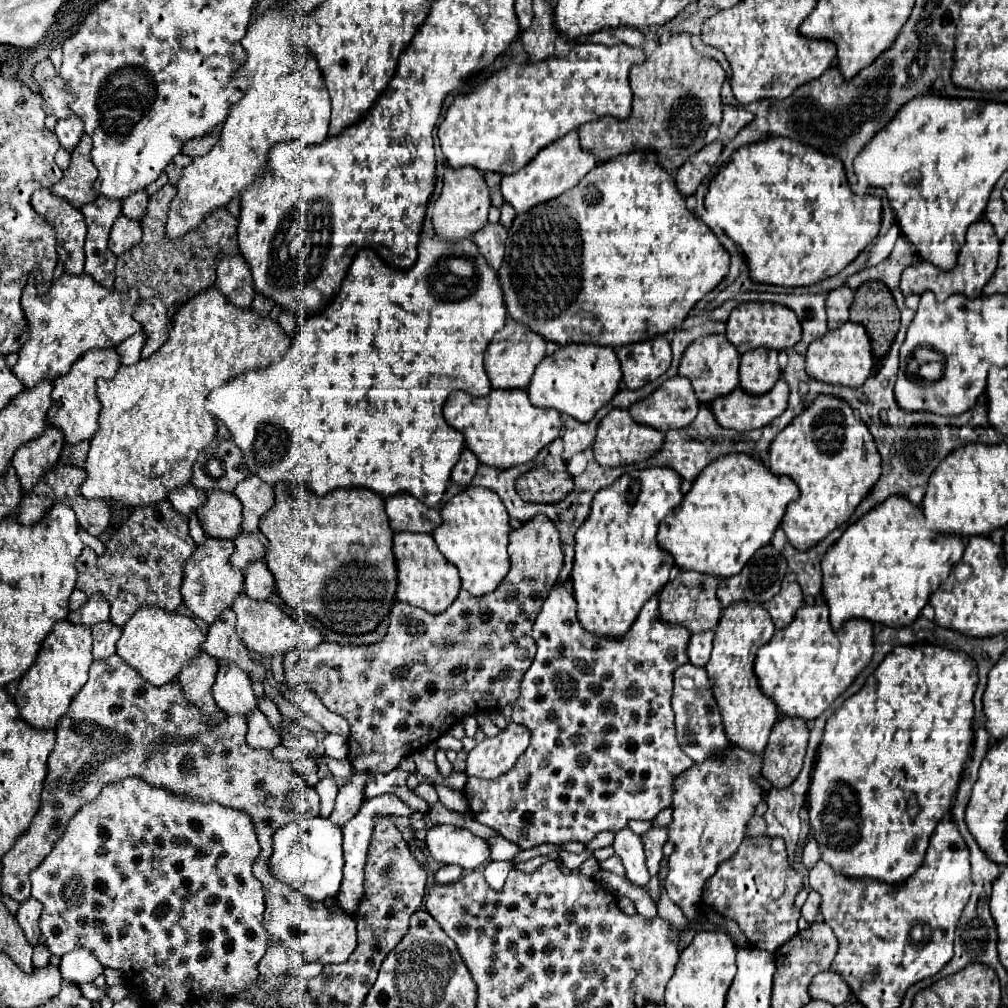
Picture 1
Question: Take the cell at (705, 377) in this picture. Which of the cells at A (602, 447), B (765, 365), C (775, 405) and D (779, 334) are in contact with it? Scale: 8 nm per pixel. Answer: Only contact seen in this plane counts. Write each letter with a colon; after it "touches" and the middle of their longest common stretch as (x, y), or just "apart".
A: apart
B: touches (738, 370)
C: touches (723, 395)
D: touches (732, 343)

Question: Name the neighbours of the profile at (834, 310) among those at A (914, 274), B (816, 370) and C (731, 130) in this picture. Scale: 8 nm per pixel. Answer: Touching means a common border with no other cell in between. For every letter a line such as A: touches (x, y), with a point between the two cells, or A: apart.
A: apart
B: touches (839, 325)
C: apart

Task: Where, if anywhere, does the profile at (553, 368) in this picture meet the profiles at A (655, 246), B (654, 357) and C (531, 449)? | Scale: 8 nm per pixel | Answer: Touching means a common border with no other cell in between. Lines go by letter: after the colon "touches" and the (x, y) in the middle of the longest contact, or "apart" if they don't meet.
A: touches (589, 343)
B: touches (620, 366)
C: touches (538, 405)

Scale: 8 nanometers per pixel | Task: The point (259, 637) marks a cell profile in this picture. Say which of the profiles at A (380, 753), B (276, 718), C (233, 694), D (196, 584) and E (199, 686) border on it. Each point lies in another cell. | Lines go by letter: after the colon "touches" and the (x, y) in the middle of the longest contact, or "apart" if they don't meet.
A: touches (316, 645)
B: apart
C: apart
D: touches (234, 597)
E: apart

